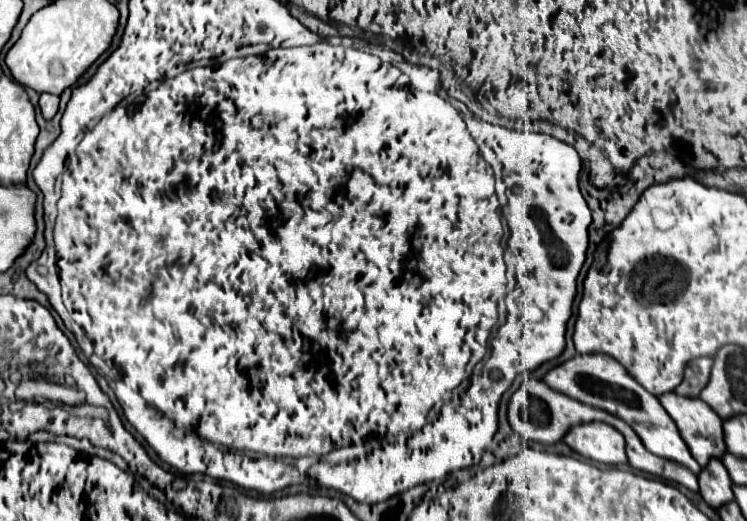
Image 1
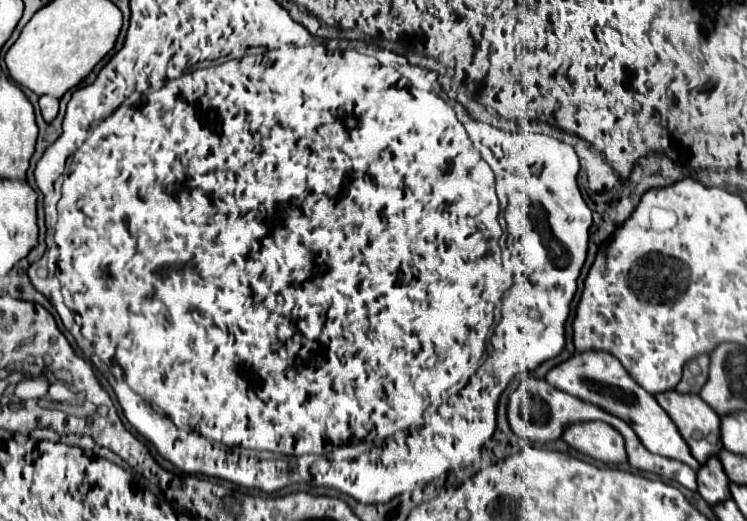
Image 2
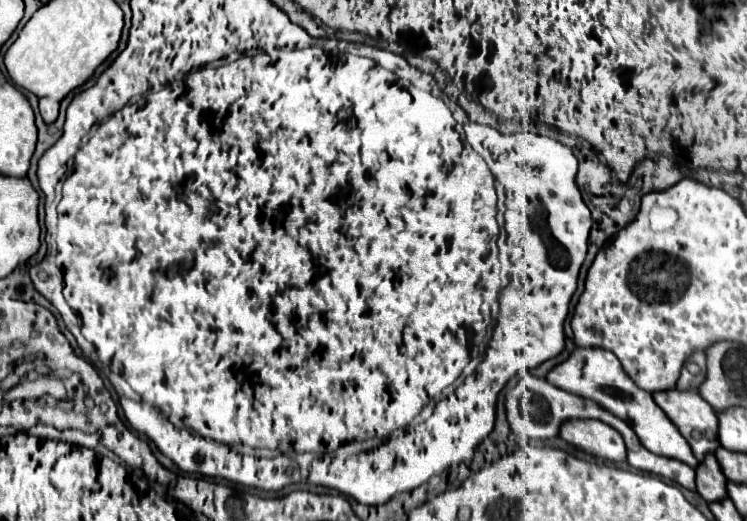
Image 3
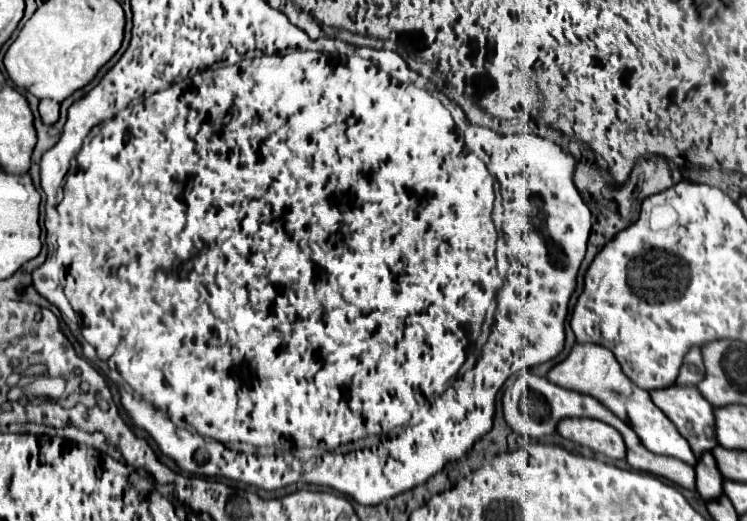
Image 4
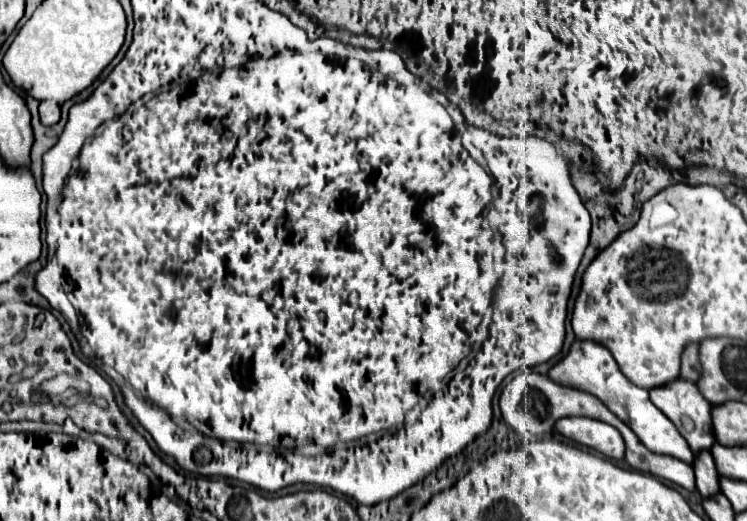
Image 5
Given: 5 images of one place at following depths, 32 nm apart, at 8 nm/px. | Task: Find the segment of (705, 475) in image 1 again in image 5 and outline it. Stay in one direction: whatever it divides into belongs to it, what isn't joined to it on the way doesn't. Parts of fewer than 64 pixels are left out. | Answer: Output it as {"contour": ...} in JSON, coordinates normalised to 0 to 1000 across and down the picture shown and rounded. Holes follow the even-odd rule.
{"contour":[[[940,864],[940,868],[932,871],[926,898],[929,898],[929,910],[932,910],[932,937],[942,956],[964,944],[961,906],[959,906],[959,894],[956,894],[956,879],[948,864]]]}

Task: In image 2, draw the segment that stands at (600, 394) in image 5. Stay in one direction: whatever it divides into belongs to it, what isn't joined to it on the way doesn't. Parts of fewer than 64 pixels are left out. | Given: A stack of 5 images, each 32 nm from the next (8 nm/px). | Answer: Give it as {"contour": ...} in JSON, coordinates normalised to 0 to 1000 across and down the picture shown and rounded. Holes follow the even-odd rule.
{"contour":[[[806,672],[768,676],[766,687],[742,702],[731,718],[731,729],[742,745],[750,745],[752,752],[760,752],[782,772],[793,772],[793,775],[809,783],[811,791],[833,802],[835,810],[841,810],[846,818],[846,825],[854,833],[857,848],[870,868],[900,879],[900,883],[910,883],[910,887],[921,891],[926,902],[937,898],[934,883],[926,875],[918,845],[910,837],[910,829],[908,829],[905,814],[897,806],[897,798],[884,783],[884,775],[878,772],[878,764],[870,752],[857,745],[841,722],[841,714],[830,699],[830,691],[825,683],[819,683],[817,676],[806,676]]]}

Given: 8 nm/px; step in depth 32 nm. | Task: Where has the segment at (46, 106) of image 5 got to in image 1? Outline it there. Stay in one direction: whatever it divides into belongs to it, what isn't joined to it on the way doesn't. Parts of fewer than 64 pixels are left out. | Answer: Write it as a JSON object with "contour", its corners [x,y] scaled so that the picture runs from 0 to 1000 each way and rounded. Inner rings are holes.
{"contour":[[[56,180],[54,184],[54,207],[56,207],[56,223],[62,230],[70,230],[72,219],[78,215],[78,188],[70,180]]]}

